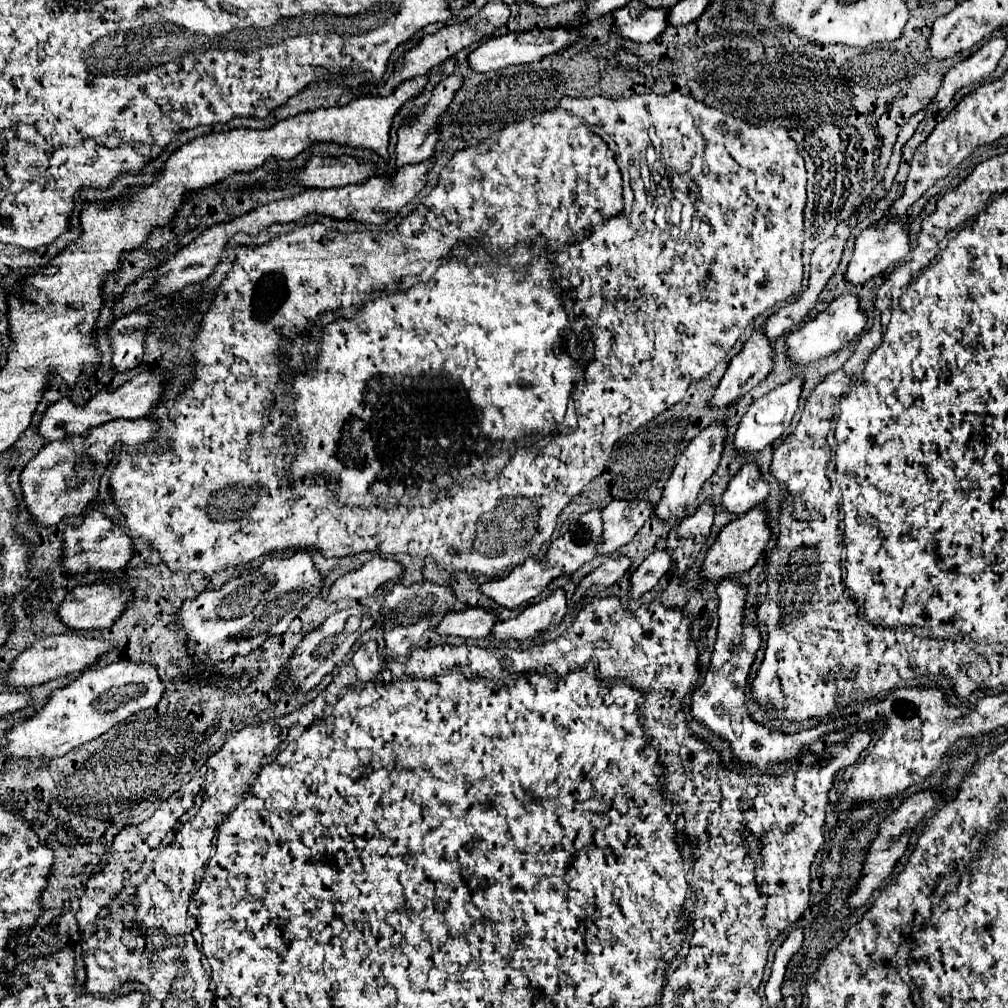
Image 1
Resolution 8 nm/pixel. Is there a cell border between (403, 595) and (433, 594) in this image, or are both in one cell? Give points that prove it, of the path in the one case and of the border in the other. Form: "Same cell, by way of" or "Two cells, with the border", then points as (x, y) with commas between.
Same cell, by way of (419, 608)

